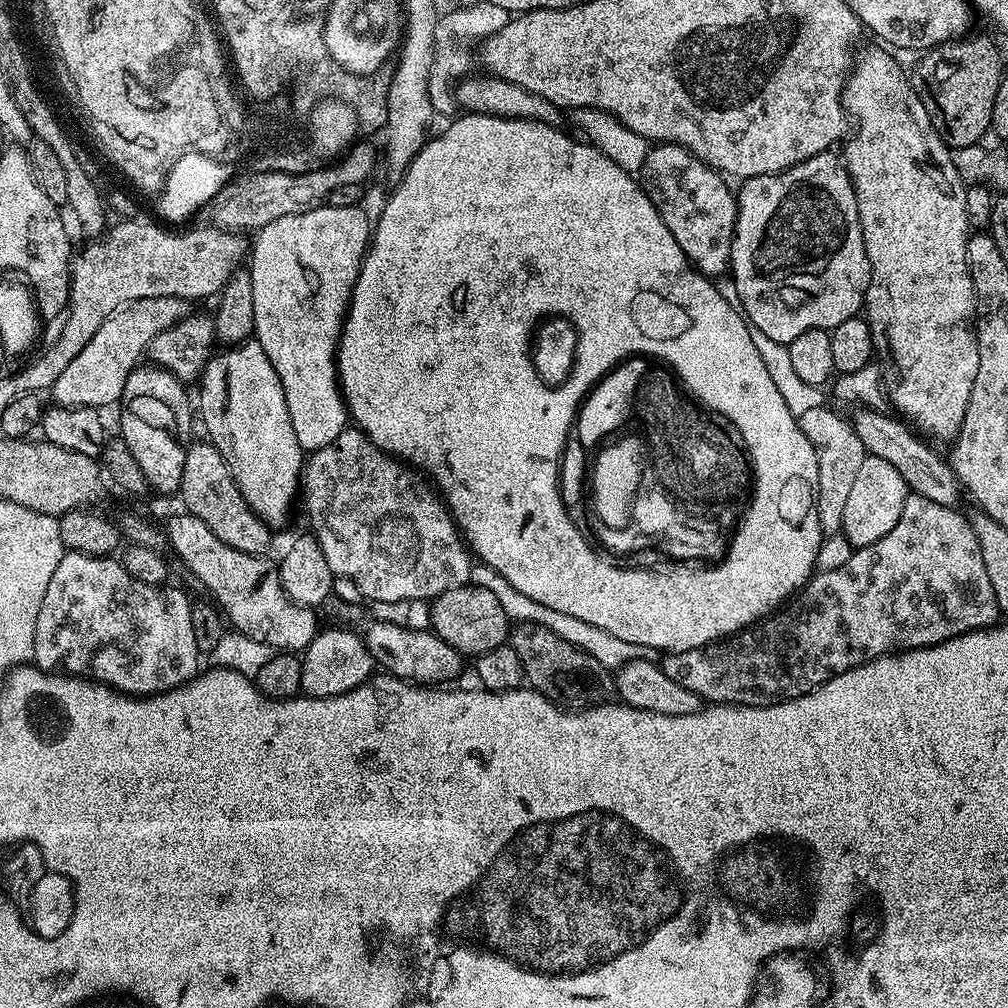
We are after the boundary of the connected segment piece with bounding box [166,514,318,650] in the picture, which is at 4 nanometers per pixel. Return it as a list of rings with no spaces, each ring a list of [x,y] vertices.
[[[191,514],[184,516],[172,516],[168,520],[166,529],[167,547],[192,571],[192,576],[209,592],[211,599],[215,601],[221,613],[226,617],[227,623],[237,632],[249,635],[257,642],[268,643],[275,650],[303,650],[308,643],[316,637],[318,625],[316,625],[317,613],[311,608],[301,608],[295,604],[282,590],[280,570],[275,563],[268,561],[267,555],[255,556],[254,554],[242,554],[242,550],[234,550],[234,546],[226,546],[202,518]]]

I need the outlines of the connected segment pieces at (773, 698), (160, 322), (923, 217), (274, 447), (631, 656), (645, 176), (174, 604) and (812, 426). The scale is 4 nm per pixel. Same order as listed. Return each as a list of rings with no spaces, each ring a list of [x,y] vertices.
[[[909,494],[906,498],[906,506],[902,506],[902,518],[898,518],[898,522],[894,522],[894,530],[890,530],[890,534],[882,534],[882,538],[878,538],[878,542],[870,542],[870,546],[855,549],[850,554],[850,559],[844,565],[838,566],[838,570],[817,571],[812,579],[800,589],[795,599],[785,603],[783,607],[771,613],[767,618],[727,638],[713,640],[712,643],[706,644],[702,648],[667,653],[663,657],[662,667],[666,678],[678,682],[678,686],[686,686],[686,690],[698,694],[701,701],[707,702],[709,705],[741,704],[761,708],[798,698],[802,694],[822,686],[830,678],[834,678],[854,666],[862,666],[866,662],[877,660],[879,656],[909,652],[912,648],[929,648],[946,642],[951,636],[961,636],[967,632],[976,632],[979,628],[993,627],[1000,615],[1000,607],[996,605],[994,590],[990,586],[990,577],[986,575],[986,566],[982,563],[982,546],[978,546],[978,538],[972,529],[971,519],[967,515],[964,517],[956,508],[938,506],[938,502],[930,502],[930,498]]]
[[[138,298],[134,302],[126,302],[98,326],[94,338],[82,346],[82,351],[50,389],[55,403],[62,408],[95,408],[104,410],[107,404],[115,405],[124,394],[126,378],[129,372],[138,367],[139,356],[147,353],[150,342],[162,334],[162,330],[170,330],[178,322],[182,322],[190,314],[189,301],[182,298]]]
[[[876,47],[880,48],[868,48],[861,56],[859,53],[855,57],[852,70],[848,73],[848,81],[844,84],[844,111],[854,121],[854,131],[847,137],[846,143],[843,145],[845,148],[844,152],[842,151],[842,159],[854,186],[854,194],[858,202],[860,229],[866,246],[866,258],[870,258],[870,270],[872,271],[870,286],[866,290],[863,311],[866,313],[866,319],[872,331],[874,352],[878,357],[879,367],[882,369],[882,384],[886,389],[887,399],[888,396],[892,399],[893,406],[901,412],[899,415],[917,433],[923,434],[933,441],[948,439],[951,441],[960,435],[966,406],[970,402],[970,390],[974,390],[974,378],[978,378],[978,346],[976,345],[976,333],[974,331],[976,291],[972,285],[972,276],[968,272],[970,227],[966,210],[967,187],[952,161],[952,149],[944,143],[943,138],[934,130],[934,126],[930,122],[930,114],[926,114],[926,106],[922,106],[922,98],[918,98],[909,73],[907,71],[904,73],[900,69],[899,62],[891,56],[893,53],[887,47]]]
[[[249,338],[242,344],[228,346],[220,351],[208,361],[198,381],[198,420],[204,423],[208,431],[207,439],[218,450],[218,454],[222,454],[248,509],[263,524],[279,530],[292,512],[292,503],[295,500],[297,503],[302,488],[306,453],[302,446],[298,446],[298,438],[290,422],[290,410],[286,410],[286,394],[274,366],[270,366],[270,358],[266,358],[266,350],[262,350],[254,338]]]
[[[473,563],[468,579],[474,586],[488,588],[490,594],[498,598],[502,610],[506,610],[509,621],[516,624],[537,624],[543,628],[549,628],[551,632],[558,634],[558,638],[566,638],[566,642],[590,654],[590,658],[598,658],[598,662],[602,662],[604,668],[615,670],[621,668],[626,662],[641,659],[642,649],[634,642],[622,642],[622,638],[614,638],[614,634],[610,634],[610,630],[602,630],[602,626],[590,626],[590,622],[582,622],[582,618],[562,614],[562,610],[550,610],[550,606],[542,606],[542,602],[534,602],[534,598],[526,598],[526,594],[514,590],[514,586],[506,582],[506,578],[497,576],[496,571],[489,564]]]
[[[657,143],[649,147],[642,169],[642,187],[654,210],[682,246],[682,254],[703,276],[720,278],[729,271],[732,239],[736,229],[737,193],[728,189],[729,181],[708,164],[703,164],[677,144]]]
[[[71,550],[65,551],[62,562],[58,562],[58,567],[55,568],[54,575],[50,578],[50,586],[46,586],[46,594],[43,596],[42,606],[38,610],[38,622],[34,630],[34,650],[32,651],[35,667],[44,672],[63,670],[69,676],[82,676],[106,684],[110,688],[115,688],[117,692],[130,696],[155,696],[157,692],[168,692],[172,688],[180,688],[201,671],[202,655],[195,641],[193,623],[191,622],[193,601],[188,601],[186,593],[168,587],[157,587],[155,584],[138,582],[138,578],[131,576],[119,559],[106,556],[87,556]]]
[[[830,406],[809,410],[799,416],[802,434],[814,446],[814,454],[818,458],[818,482],[816,483],[816,521],[824,536],[837,535],[842,529],[842,510],[846,507],[846,498],[850,494],[850,486],[858,475],[858,469],[865,458],[862,438],[852,429],[852,420],[843,420]]]

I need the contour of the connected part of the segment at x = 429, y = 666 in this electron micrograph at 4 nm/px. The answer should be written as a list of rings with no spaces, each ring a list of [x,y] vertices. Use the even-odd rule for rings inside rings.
[[[403,623],[372,624],[368,632],[363,633],[366,646],[372,654],[373,661],[380,664],[385,673],[398,676],[402,680],[415,682],[421,686],[444,686],[452,680],[466,664],[465,657],[461,656],[454,646],[442,642],[436,633],[429,630],[414,630]]]

